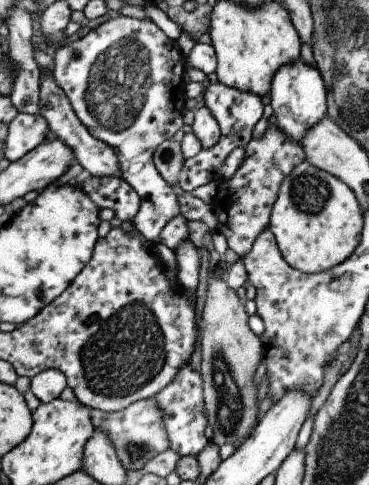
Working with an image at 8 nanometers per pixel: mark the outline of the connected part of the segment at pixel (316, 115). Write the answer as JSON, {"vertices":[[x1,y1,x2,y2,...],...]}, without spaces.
{"vertices":[[300,58,276,70,270,82,268,102,276,119,273,126,286,139,300,146,307,129,327,116,326,96,322,78,316,68,302,63]]}

